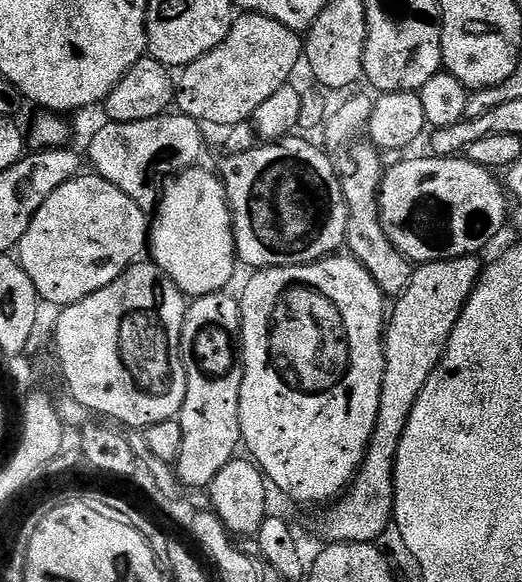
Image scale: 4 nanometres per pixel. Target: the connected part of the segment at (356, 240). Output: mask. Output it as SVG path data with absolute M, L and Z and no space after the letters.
M356 142L343 153L338 160L338 171L341 182L342 194L345 196L346 210L346 234L344 243L347 251L378 282L378 286L384 291L385 297L395 298L406 290L410 282L414 265L411 260L390 242L386 230L382 226L380 217L380 183L384 181L386 164L380 161L381 153L371 143Z

